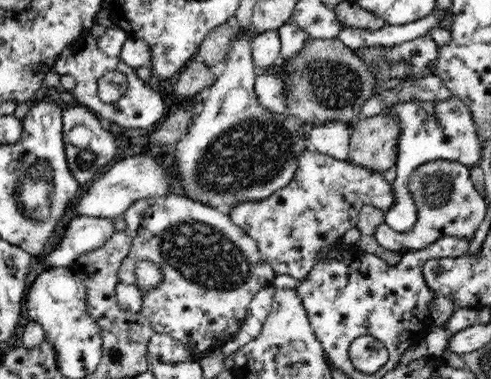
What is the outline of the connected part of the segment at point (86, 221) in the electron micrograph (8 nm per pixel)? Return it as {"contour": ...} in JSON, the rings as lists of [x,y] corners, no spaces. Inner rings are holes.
{"contour":[[[77,215],[69,221],[58,246],[36,260],[38,268],[73,268],[85,253],[105,245],[116,232],[113,219]]]}

